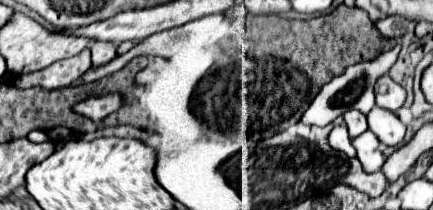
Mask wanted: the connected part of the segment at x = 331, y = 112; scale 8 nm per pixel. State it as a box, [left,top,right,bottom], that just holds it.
[301,43,401,127]

